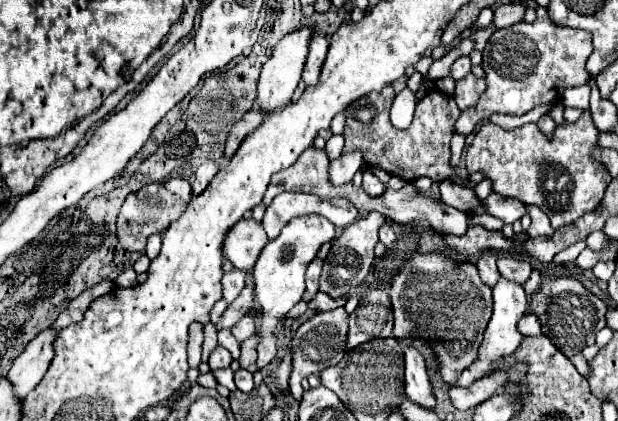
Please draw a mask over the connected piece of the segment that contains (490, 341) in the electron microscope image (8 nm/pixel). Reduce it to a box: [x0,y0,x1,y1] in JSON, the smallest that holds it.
[456,277,528,387]

